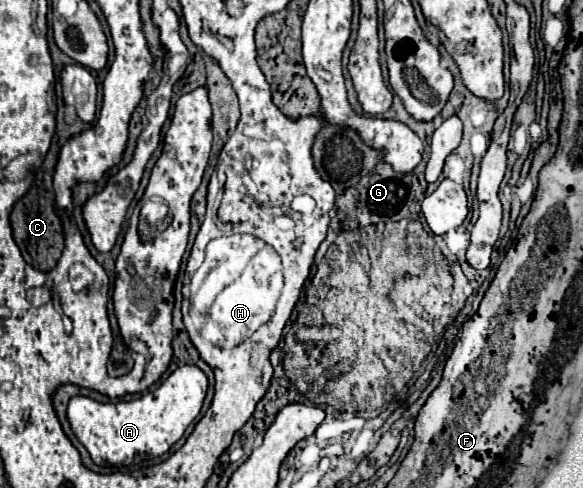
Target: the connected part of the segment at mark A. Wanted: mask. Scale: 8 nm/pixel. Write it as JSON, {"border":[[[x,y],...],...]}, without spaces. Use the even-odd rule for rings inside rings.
{"border":[[[181,366],[163,384],[165,396],[153,390],[141,398],[115,404],[101,404],[83,396],[69,400],[67,418],[71,422],[71,430],[97,466],[107,462],[117,467],[129,467],[139,463],[139,454],[161,456],[183,436],[185,428],[195,420],[203,406],[207,376],[197,366]]]}

